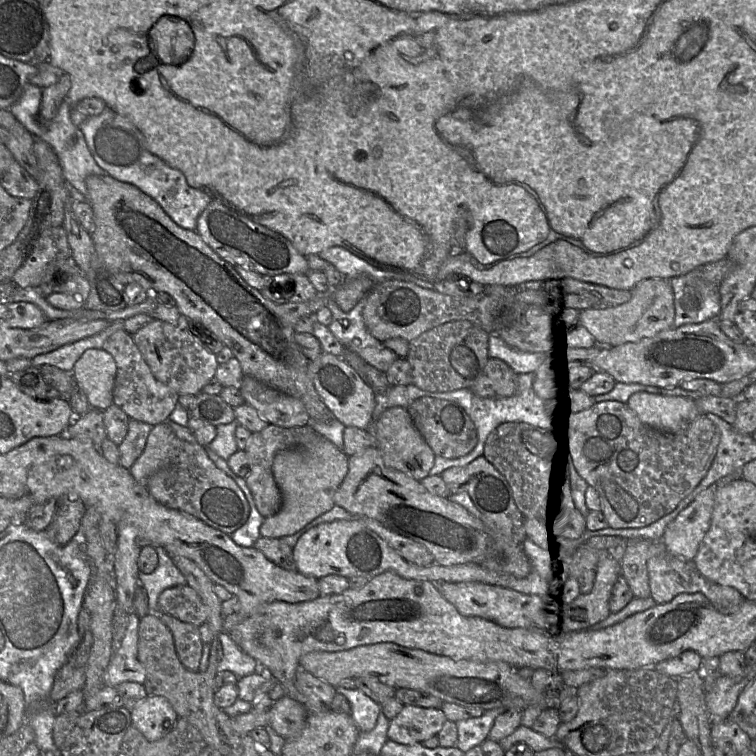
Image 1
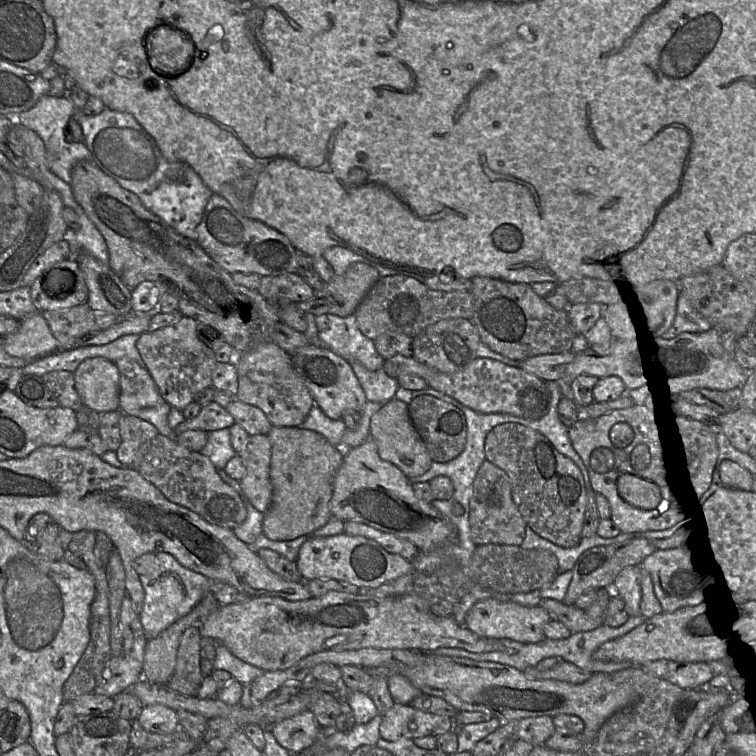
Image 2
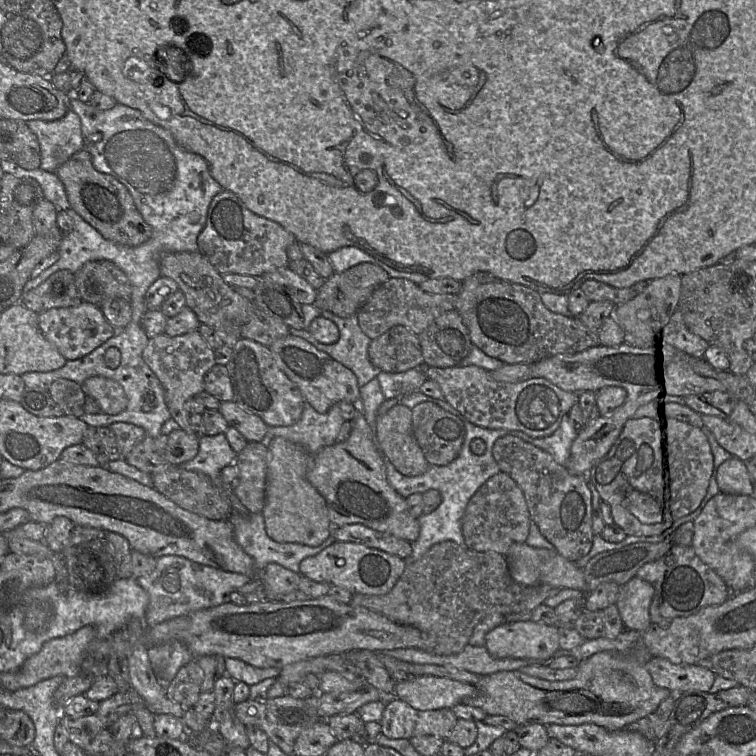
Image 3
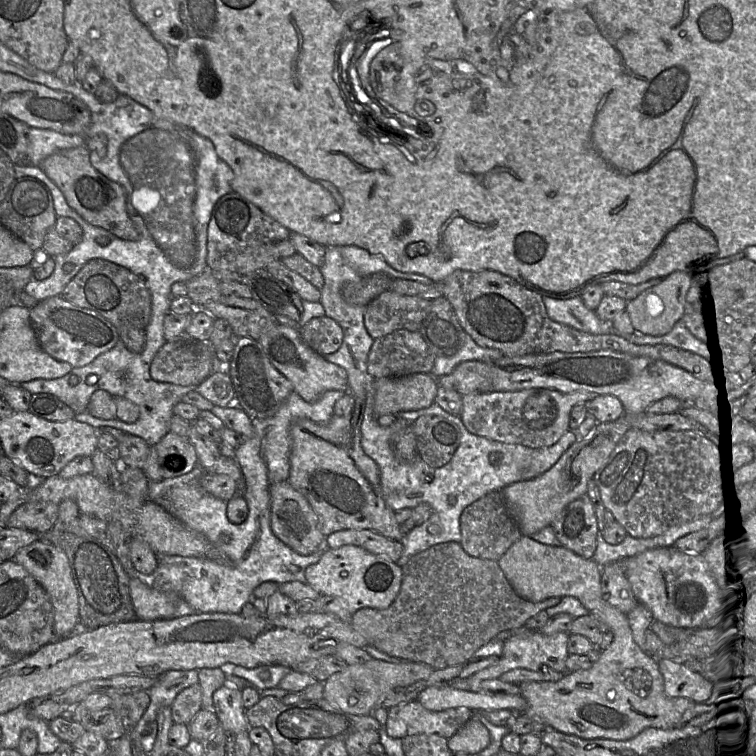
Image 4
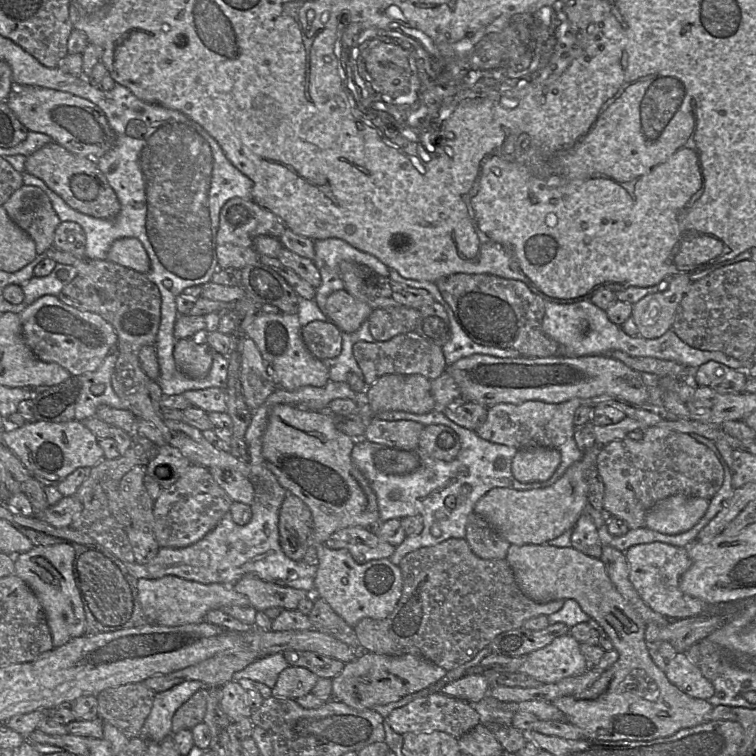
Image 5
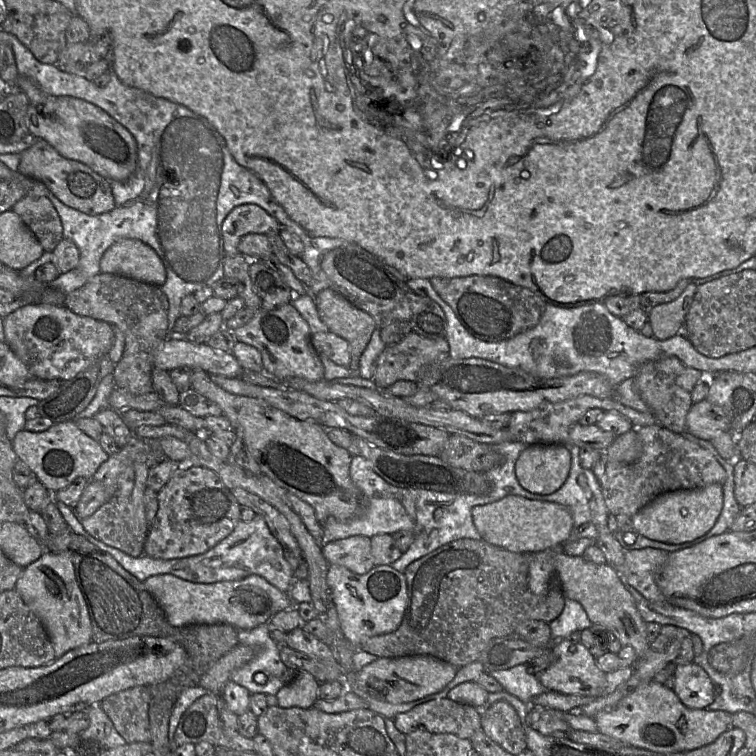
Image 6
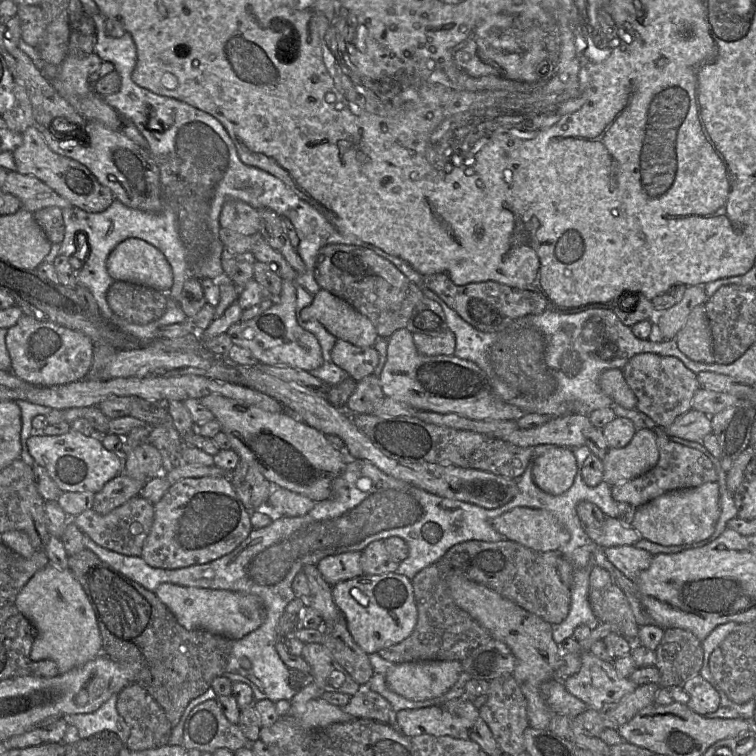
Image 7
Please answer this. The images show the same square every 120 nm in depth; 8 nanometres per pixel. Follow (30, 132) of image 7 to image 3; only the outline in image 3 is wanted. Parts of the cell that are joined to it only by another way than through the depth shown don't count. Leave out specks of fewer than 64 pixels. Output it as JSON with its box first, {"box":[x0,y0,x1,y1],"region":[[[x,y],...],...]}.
{"box":[55,148,152,246],"region":[[[83,148],[59,166],[55,174],[62,181],[71,207],[104,238],[126,246],[139,246],[152,235],[127,188],[109,174],[97,171],[90,153]]]}

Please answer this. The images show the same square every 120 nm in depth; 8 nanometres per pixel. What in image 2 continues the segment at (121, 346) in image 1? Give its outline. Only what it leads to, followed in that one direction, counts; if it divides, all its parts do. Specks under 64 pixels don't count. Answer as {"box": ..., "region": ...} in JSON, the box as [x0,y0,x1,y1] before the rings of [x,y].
{"box":[115,357,165,416],"region":[[[128,357],[117,359],[115,364],[120,375],[119,410],[123,414],[134,416],[135,411],[165,402],[145,366]]]}

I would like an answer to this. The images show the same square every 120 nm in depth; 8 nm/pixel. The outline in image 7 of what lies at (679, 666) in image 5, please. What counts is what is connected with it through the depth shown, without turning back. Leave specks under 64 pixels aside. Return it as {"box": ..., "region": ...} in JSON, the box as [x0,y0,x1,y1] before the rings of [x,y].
{"box":[682,674,721,716],"region":[[[701,674],[686,681],[682,688],[689,695],[687,706],[702,716],[715,712],[721,706],[718,692]]]}

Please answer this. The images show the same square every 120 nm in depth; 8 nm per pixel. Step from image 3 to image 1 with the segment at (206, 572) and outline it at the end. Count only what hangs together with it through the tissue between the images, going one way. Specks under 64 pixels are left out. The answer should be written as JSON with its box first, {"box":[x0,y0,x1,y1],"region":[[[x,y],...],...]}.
{"box":[138,547,187,614],"region":[[[155,547],[158,555],[156,569],[145,574],[138,572],[139,583],[146,590],[148,595],[149,614],[158,614],[159,595],[167,588],[187,584],[185,577],[174,564],[171,556],[162,547]]]}

